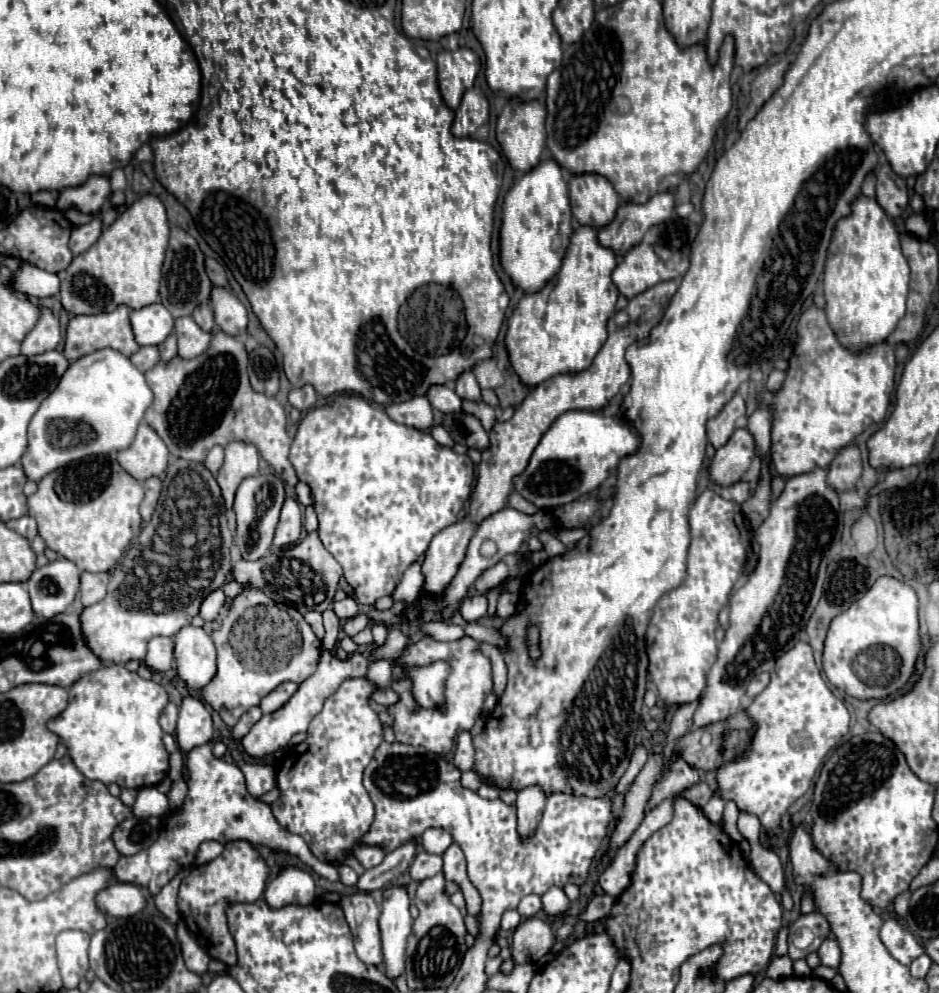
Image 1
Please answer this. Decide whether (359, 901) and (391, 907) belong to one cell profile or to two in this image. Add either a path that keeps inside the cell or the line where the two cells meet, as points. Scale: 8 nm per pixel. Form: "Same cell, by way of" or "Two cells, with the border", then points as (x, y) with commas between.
Two cells, with the border (379, 902), (381, 907), (379, 929), (381, 934), (381, 947), (383, 954), (383, 965), (381, 967)

